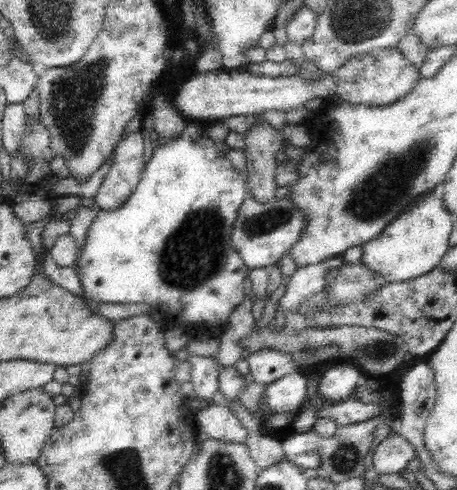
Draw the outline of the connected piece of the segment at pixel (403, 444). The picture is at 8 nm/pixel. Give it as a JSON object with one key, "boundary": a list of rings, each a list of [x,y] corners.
{"boundary":[[[396,433],[389,435],[377,446],[372,466],[379,474],[396,474],[417,457],[414,445]]]}

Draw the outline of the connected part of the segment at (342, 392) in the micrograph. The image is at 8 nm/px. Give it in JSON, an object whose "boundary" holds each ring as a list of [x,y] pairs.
{"boundary":[[[351,364],[329,367],[320,374],[318,392],[321,400],[326,403],[344,401],[362,380],[361,371]]]}

